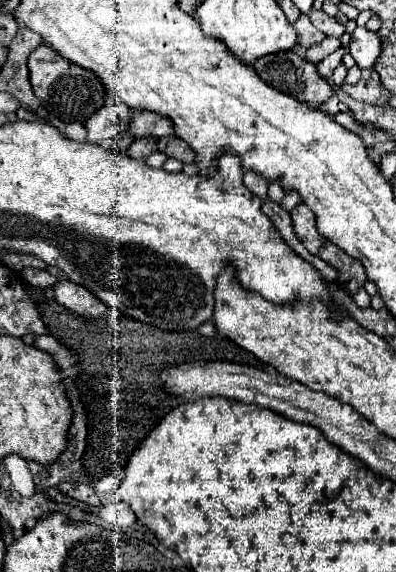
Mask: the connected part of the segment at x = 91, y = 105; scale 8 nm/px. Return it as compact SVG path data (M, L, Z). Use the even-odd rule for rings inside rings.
M40 45L30 53L28 57L28 71L30 71L30 85L34 95L40 99L40 103L60 117L64 123L80 122L84 123L96 109L104 105L104 89L102 83L98 83L98 77L90 73L88 69L82 69L64 57L60 57L54 49L48 45Z

